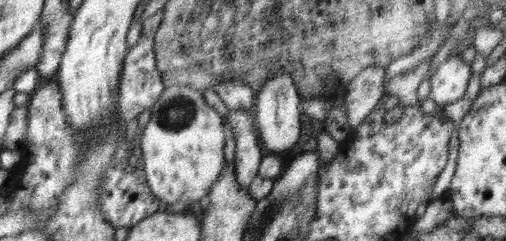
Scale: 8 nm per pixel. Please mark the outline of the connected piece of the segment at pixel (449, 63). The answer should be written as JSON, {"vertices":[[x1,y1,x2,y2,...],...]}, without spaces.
{"vertices":[[453,54,443,61,430,78,429,98,437,104,437,110,463,98,471,76,471,66,461,55]]}

